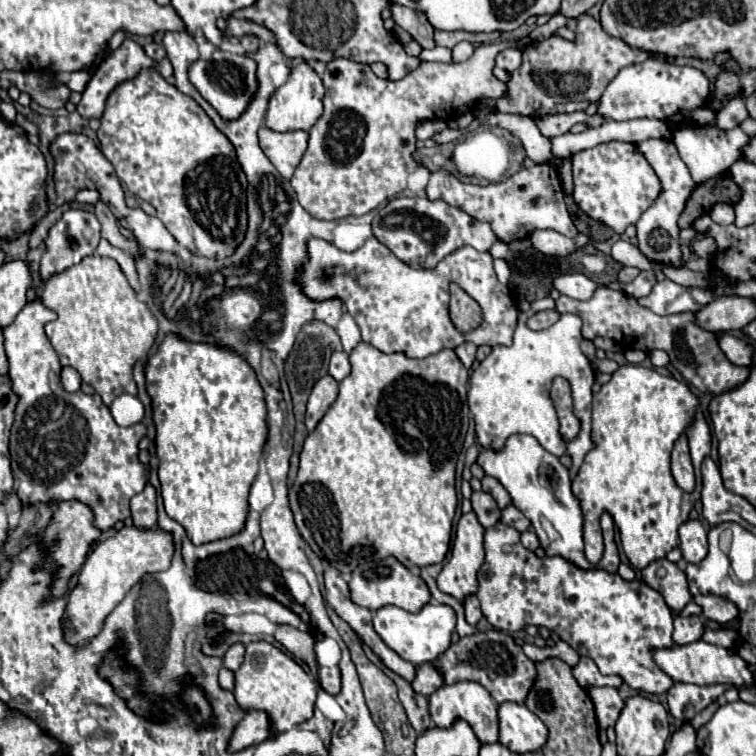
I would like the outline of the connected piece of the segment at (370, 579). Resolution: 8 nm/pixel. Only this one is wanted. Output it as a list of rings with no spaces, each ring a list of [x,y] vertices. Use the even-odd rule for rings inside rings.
[[[386,557],[380,563],[362,563],[352,571],[352,579],[350,579],[350,597],[356,605],[366,607],[370,611],[376,611],[384,605],[396,605],[402,607],[410,613],[418,613],[428,601],[430,601],[430,591],[426,587],[426,583],[418,577],[412,575],[400,561],[396,561],[394,557]]]

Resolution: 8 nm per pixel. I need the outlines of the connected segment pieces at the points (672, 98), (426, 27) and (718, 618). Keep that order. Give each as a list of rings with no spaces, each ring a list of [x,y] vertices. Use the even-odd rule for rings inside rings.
[[[646,59],[638,65],[622,69],[600,97],[600,115],[612,121],[628,121],[636,117],[668,119],[680,113],[680,109],[704,107],[710,99],[710,81],[702,71],[692,67],[678,67],[656,59]]]
[[[396,3],[390,5],[390,11],[392,11],[392,19],[396,21],[396,25],[408,31],[422,47],[426,49],[434,47],[434,27],[428,23],[426,15],[422,15],[416,9],[396,5]]]
[[[696,595],[694,603],[702,607],[702,615],[710,621],[716,621],[720,625],[732,621],[738,617],[738,609],[734,603],[730,603],[724,597],[718,595]]]

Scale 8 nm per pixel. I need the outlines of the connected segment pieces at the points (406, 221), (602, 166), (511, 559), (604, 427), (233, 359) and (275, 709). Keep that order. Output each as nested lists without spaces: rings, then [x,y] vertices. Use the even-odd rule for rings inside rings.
[[[396,197],[386,203],[384,209],[372,219],[374,237],[386,245],[402,263],[410,267],[434,269],[440,259],[452,251],[470,245],[476,251],[488,251],[496,241],[490,223],[482,223],[466,215],[462,209],[452,207],[444,201],[430,201],[422,197]]]
[[[608,141],[592,149],[584,149],[572,155],[572,175],[574,175],[572,197],[576,205],[590,219],[608,225],[618,235],[622,235],[628,225],[636,223],[662,191],[660,179],[656,177],[646,157],[636,149],[636,143]]]
[[[496,523],[484,533],[484,551],[486,561],[478,571],[478,591],[480,607],[484,617],[494,629],[516,633],[526,625],[546,627],[566,641],[578,655],[590,657],[602,675],[620,675],[624,683],[632,689],[642,689],[644,693],[666,693],[674,683],[672,679],[658,669],[652,659],[652,647],[672,647],[672,611],[666,607],[666,601],[658,591],[648,587],[644,581],[624,581],[618,573],[608,573],[602,569],[580,569],[574,563],[556,557],[538,559],[530,549],[520,543],[520,533],[514,527]]]
[[[626,365],[612,373],[612,379],[602,385],[602,389],[594,395],[594,409],[592,409],[592,439],[594,449],[586,453],[586,459],[572,481],[572,493],[580,501],[582,515],[584,515],[584,545],[586,545],[586,559],[590,563],[600,561],[600,515],[608,511],[620,531],[622,549],[630,559],[634,569],[644,569],[654,559],[666,557],[668,551],[678,547],[678,527],[688,521],[688,515],[694,503],[700,499],[702,479],[700,479],[700,463],[710,453],[712,435],[710,427],[700,411],[698,399],[692,395],[686,383],[676,381],[674,377],[664,377],[654,369],[642,365]],[[686,433],[690,443],[690,455],[696,471],[696,489],[692,493],[682,491],[670,471],[670,451],[674,441]]]
[[[168,335],[156,355],[146,363],[146,387],[152,397],[156,423],[156,455],[160,459],[158,477],[166,513],[178,521],[196,543],[210,543],[236,535],[246,525],[248,491],[258,473],[264,443],[268,439],[264,391],[246,359],[226,347],[210,343],[188,343]]]
[[[256,641],[246,647],[244,663],[236,671],[234,695],[244,711],[252,711],[252,709],[266,711],[272,723],[272,735],[280,735],[286,729],[292,729],[294,725],[312,717],[314,701],[316,701],[316,683],[284,651],[280,651],[272,643]]]

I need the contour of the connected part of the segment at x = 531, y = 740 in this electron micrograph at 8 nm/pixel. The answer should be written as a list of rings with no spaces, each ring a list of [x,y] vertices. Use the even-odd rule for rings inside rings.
[[[502,703],[498,705],[498,735],[498,741],[510,751],[530,753],[546,743],[548,729],[526,705]]]

